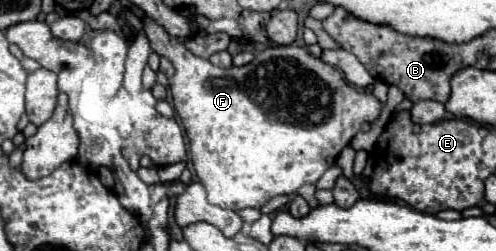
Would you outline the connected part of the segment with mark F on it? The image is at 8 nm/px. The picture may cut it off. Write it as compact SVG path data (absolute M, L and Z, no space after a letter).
M144 16L142 24L150 48L174 64L176 74L170 78L174 110L184 124L196 176L204 184L210 204L220 208L234 212L248 206L262 208L278 194L290 196L296 194L302 184L314 184L336 162L340 150L360 132L362 122L372 122L380 114L382 106L368 90L354 90L344 82L340 70L314 58L302 46L270 46L258 52L246 66L218 68L186 50L184 44L172 38L152 18Z

